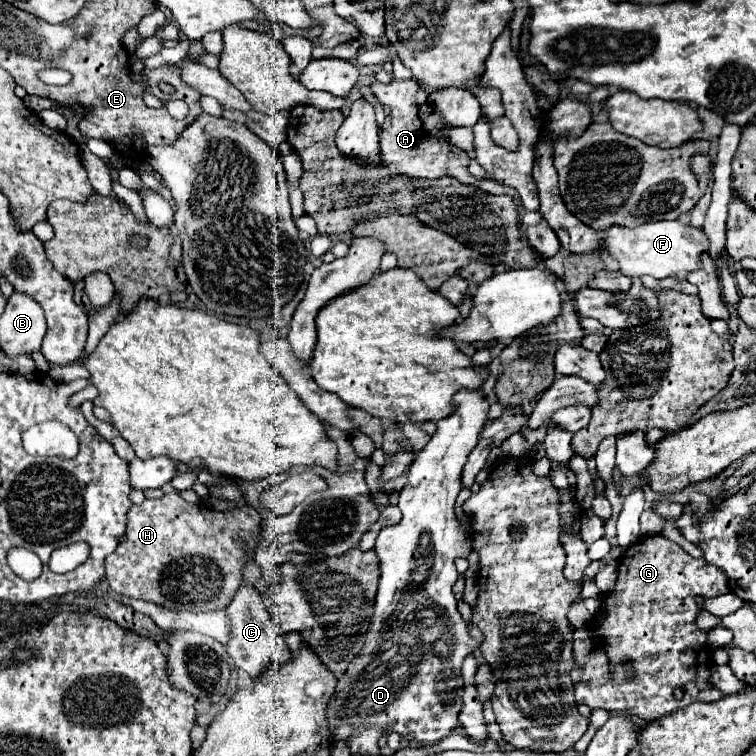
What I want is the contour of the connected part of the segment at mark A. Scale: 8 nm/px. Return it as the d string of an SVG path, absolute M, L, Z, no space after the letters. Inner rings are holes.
M394 80L392 84L374 82L374 94L382 106L390 108L390 114L386 116L386 122L382 126L382 162L388 164L392 176L406 174L412 178L434 180L444 174L450 174L458 178L460 182L472 184L490 194L510 194L516 200L516 204L522 206L518 200L518 194L512 188L502 188L502 184L494 184L492 180L478 180L468 174L466 170L468 154L462 148L448 144L448 140L440 134L440 126L446 122L440 116L440 112L432 110L432 106L426 100L426 92L420 90L416 80Z

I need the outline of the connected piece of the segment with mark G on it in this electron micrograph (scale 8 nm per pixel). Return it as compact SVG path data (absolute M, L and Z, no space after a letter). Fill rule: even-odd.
M654 534L632 544L622 552L616 586L610 594L602 596L602 608L592 624L594 638L604 640L596 640L598 650L588 664L572 670L576 702L586 704L590 710L618 710L630 716L658 720L694 700L710 702L722 698L724 692L714 690L708 680L711 674L708 650L698 651L704 648L706 632L698 630L694 620L702 610L696 602L698 596L708 598L726 592L730 588L720 568L706 564L704 558L692 558L668 538ZM626 662L632 662L632 676L624 670ZM644 674L652 678L642 678ZM674 688L684 690L682 700L672 696Z

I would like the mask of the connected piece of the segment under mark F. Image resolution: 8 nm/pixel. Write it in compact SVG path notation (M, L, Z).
M648 222L648 224L640 224L636 228L610 226L606 230L600 230L598 234L602 238L602 254L608 254L610 258L614 258L618 262L618 272L622 272L628 278L636 278L636 276L644 276L644 274L654 276L654 278L666 278L666 276L684 278L688 272L698 268L698 256L702 252L706 252L706 248L708 248L708 240L706 240L702 228L692 228L692 226L680 224L680 222Z

